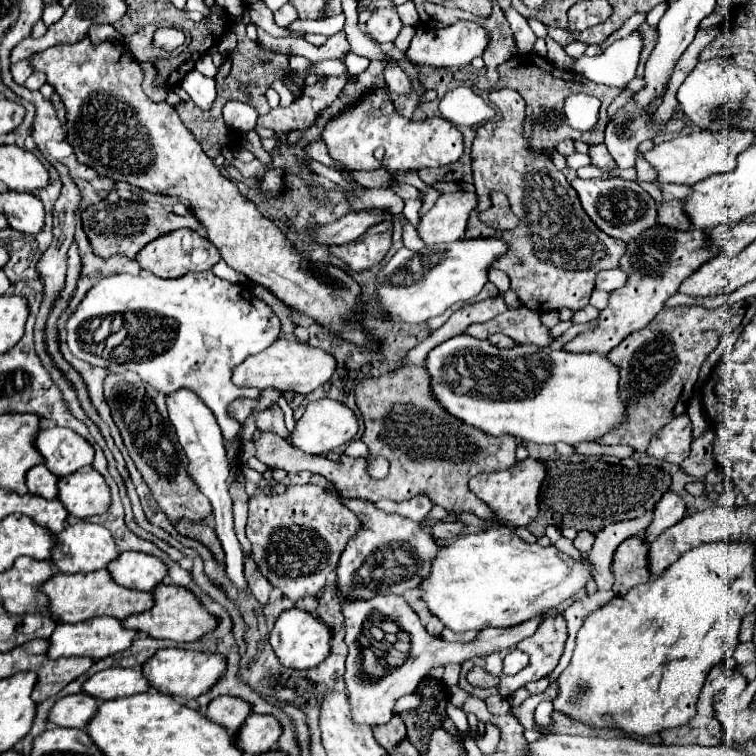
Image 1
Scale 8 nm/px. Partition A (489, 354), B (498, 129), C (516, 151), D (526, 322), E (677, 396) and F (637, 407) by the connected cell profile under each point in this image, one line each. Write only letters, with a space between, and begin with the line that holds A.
A
B C
D
E F

